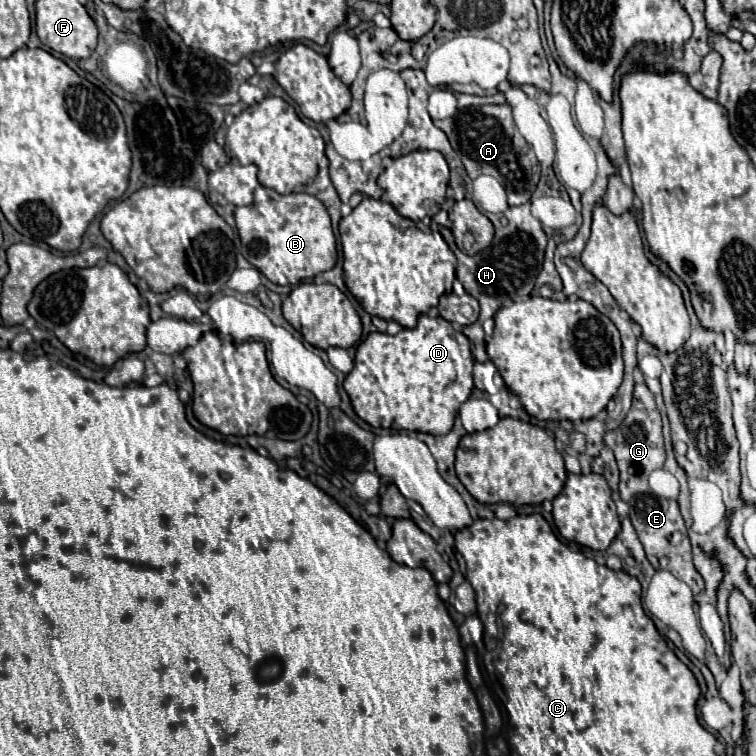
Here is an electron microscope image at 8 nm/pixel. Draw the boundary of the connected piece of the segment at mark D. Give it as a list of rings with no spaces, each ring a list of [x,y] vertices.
[[[422,314],[418,318],[416,328],[412,330],[402,328],[396,336],[382,332],[370,334],[356,350],[354,368],[344,380],[344,390],[350,396],[354,412],[374,428],[416,430],[440,436],[452,430],[460,404],[470,398],[470,392],[474,388],[472,366],[474,358],[470,352],[468,338],[462,332],[456,332],[448,320],[440,316],[432,318],[428,314]]]

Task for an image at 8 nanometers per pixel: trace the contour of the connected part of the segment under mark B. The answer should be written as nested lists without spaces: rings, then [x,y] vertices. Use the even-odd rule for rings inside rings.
[[[258,186],[254,190],[254,202],[250,206],[236,208],[234,216],[236,216],[238,236],[240,236],[240,242],[242,242],[242,256],[274,284],[280,284],[280,286],[300,284],[306,278],[314,278],[316,274],[332,270],[336,260],[338,260],[336,238],[334,238],[334,232],[332,232],[330,216],[326,212],[326,206],[316,196],[310,196],[306,192],[278,194],[272,188]]]

